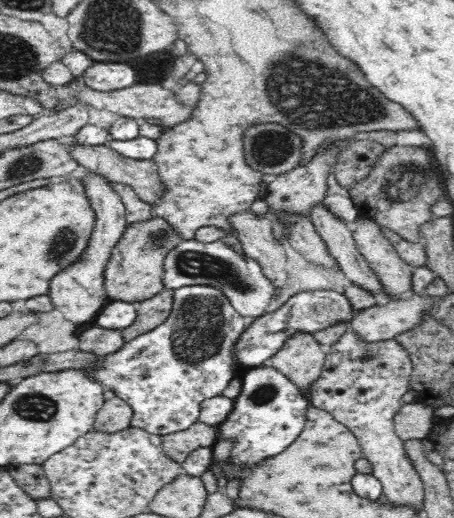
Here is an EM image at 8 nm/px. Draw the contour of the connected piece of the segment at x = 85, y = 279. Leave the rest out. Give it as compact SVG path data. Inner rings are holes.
M90 173L82 179L85 191L91 207L95 210L96 220L94 230L88 242L86 252L78 262L74 262L70 268L60 270L56 278L50 282L48 296L51 298L54 309L59 310L64 318L77 323L83 328L94 322L97 314L111 300L106 292L106 267L111 257L112 249L118 244L120 237L127 227L125 206L108 185L108 180L96 173Z

